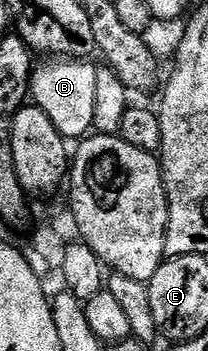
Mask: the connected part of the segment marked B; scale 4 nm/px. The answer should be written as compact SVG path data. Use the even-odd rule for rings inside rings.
M62 58L60 61L49 61L46 67L38 66L33 72L33 85L31 99L36 106L51 117L55 129L65 136L66 140L77 141L88 136L93 131L93 118L95 117L95 81L97 80L98 68L92 67L92 62L79 59Z

